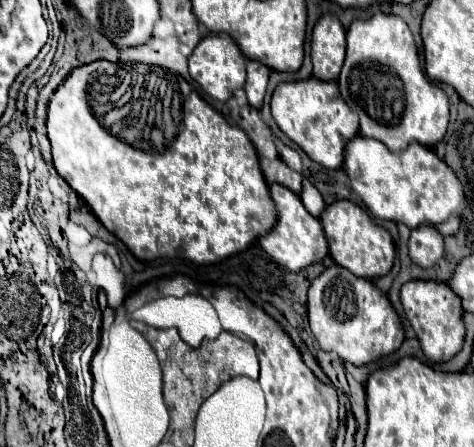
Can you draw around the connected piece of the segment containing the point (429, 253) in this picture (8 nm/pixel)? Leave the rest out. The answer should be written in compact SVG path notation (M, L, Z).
M420 225L410 233L408 253L416 265L434 267L444 255L444 237L434 227Z

